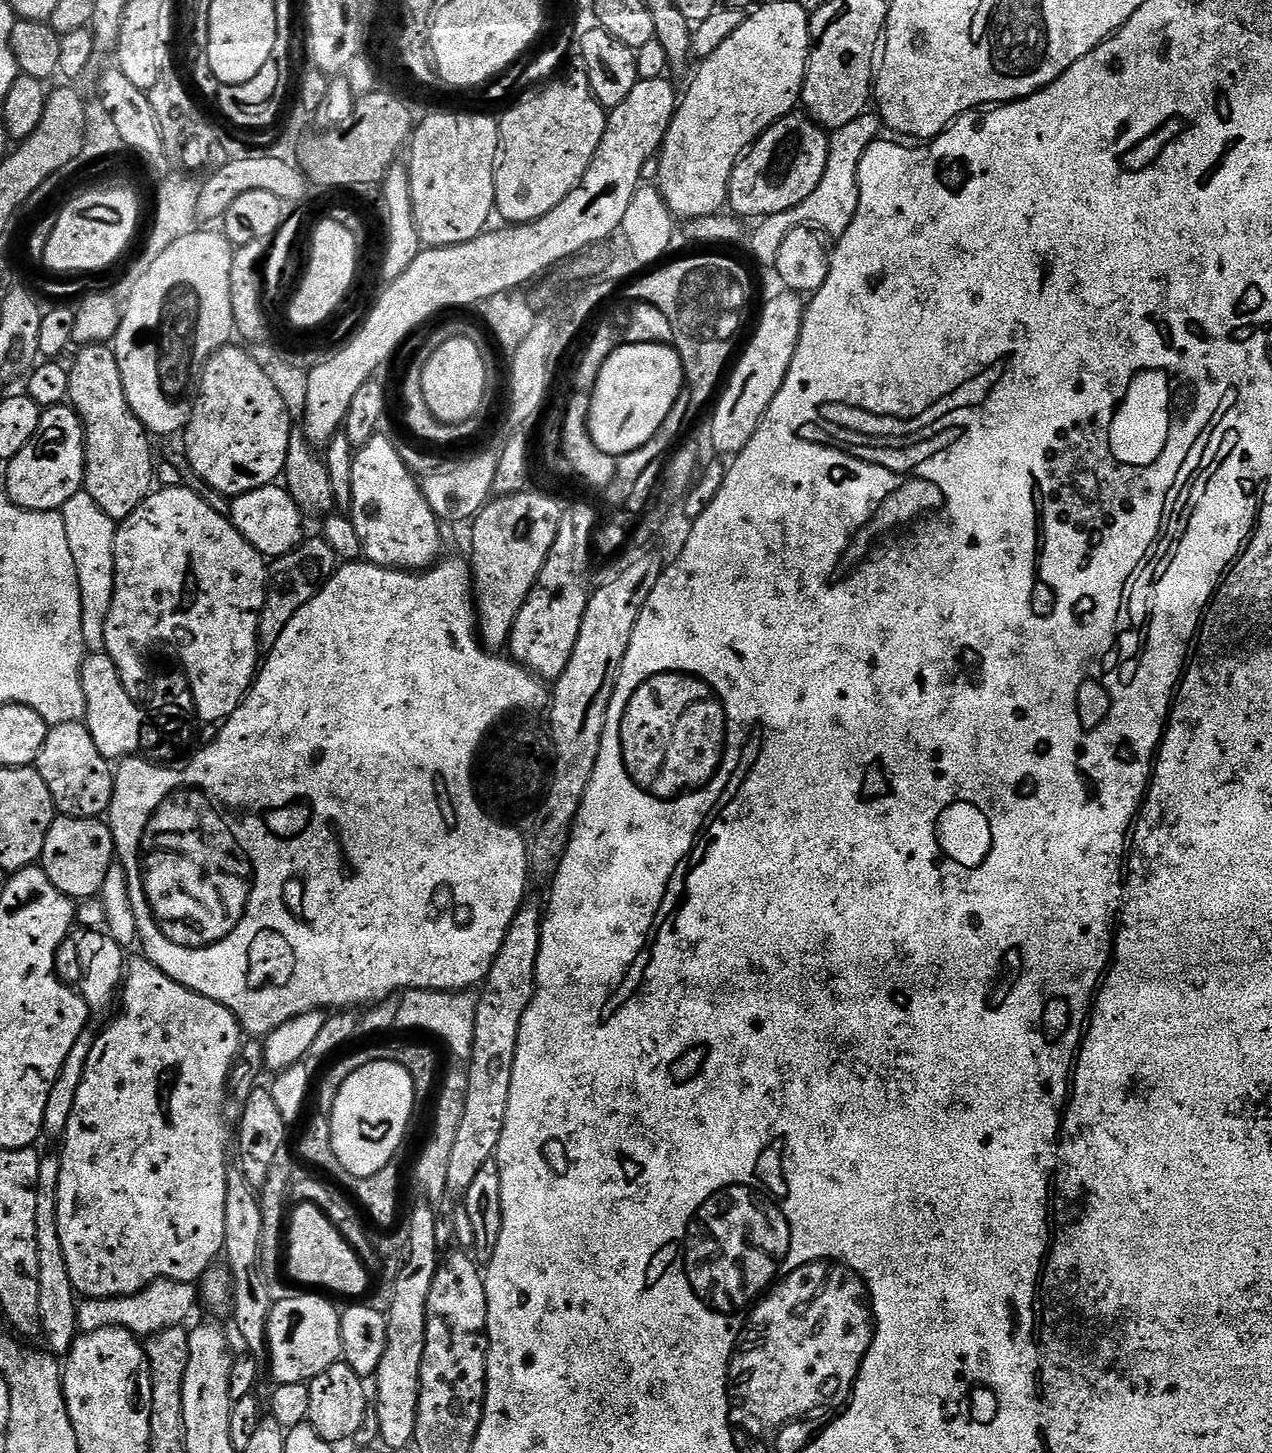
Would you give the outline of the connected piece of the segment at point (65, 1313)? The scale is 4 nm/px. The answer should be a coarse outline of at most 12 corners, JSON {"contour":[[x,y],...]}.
{"contour":[[40,1157],[36,1183],[42,1336],[67,1357],[78,1293],[58,1238],[60,1157]]}

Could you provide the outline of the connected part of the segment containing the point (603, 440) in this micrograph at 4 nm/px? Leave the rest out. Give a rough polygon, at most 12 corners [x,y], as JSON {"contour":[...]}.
{"contour":[[621,343],[590,390],[590,438],[642,447],[685,391],[671,343]]}

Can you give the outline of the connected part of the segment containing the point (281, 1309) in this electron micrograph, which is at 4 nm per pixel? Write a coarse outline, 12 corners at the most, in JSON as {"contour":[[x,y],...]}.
{"contour":[[324,1294],[277,1299],[276,1384],[308,1384],[342,1360],[341,1309]]}

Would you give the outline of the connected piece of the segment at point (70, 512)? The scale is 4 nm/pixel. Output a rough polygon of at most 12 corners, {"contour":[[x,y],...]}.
{"contour":[[83,490],[64,503],[84,649],[105,648],[118,526]]}

